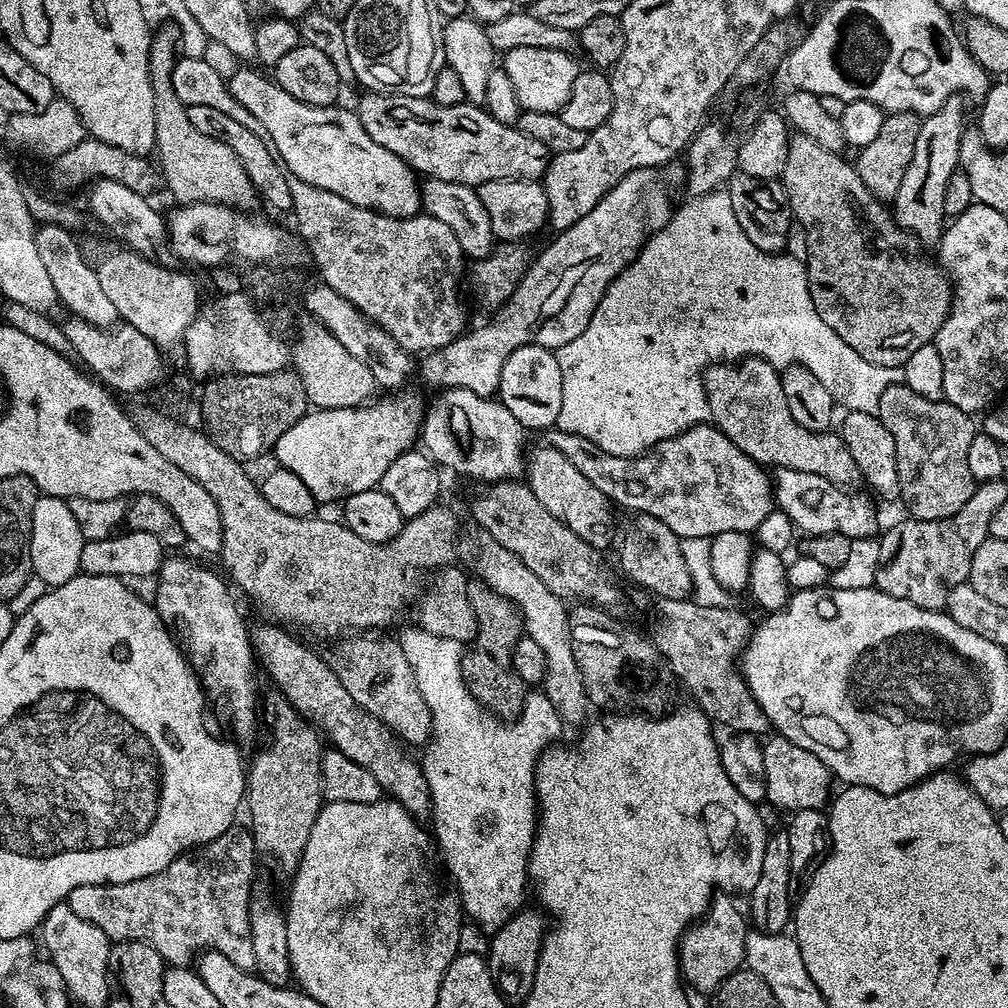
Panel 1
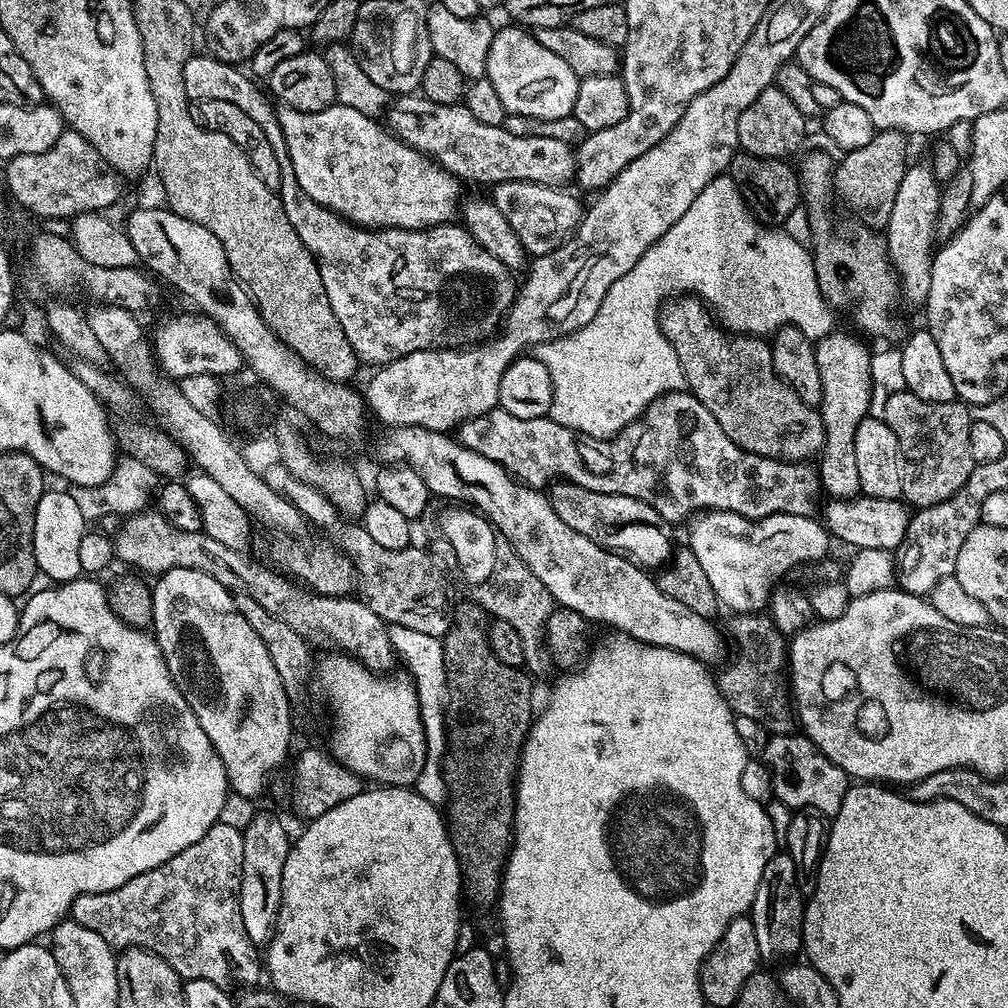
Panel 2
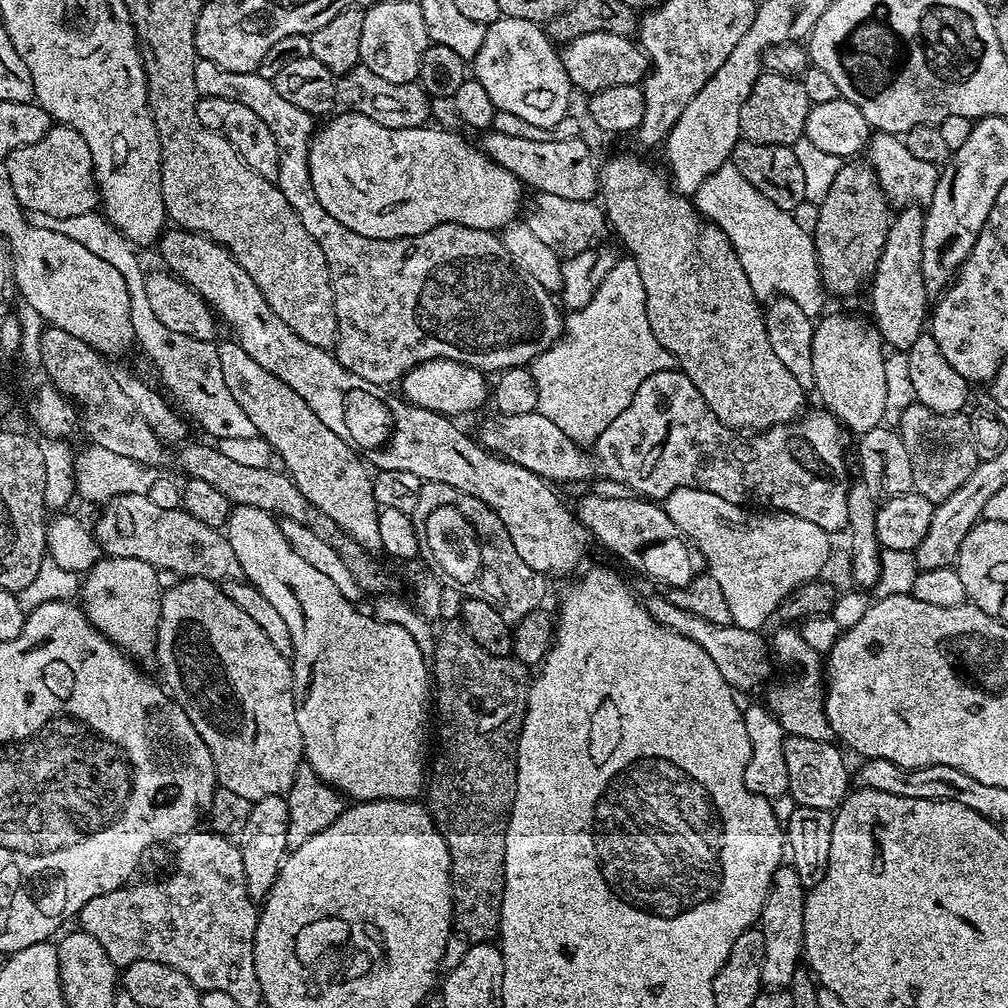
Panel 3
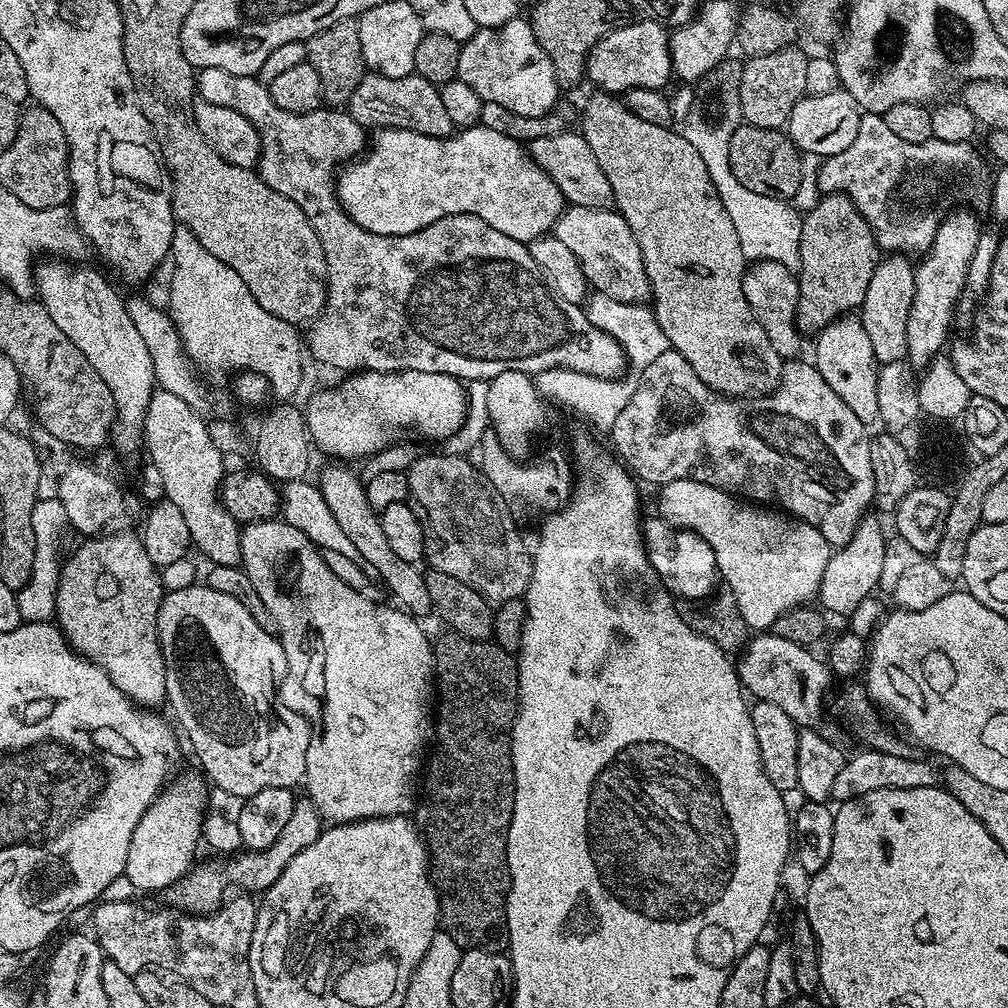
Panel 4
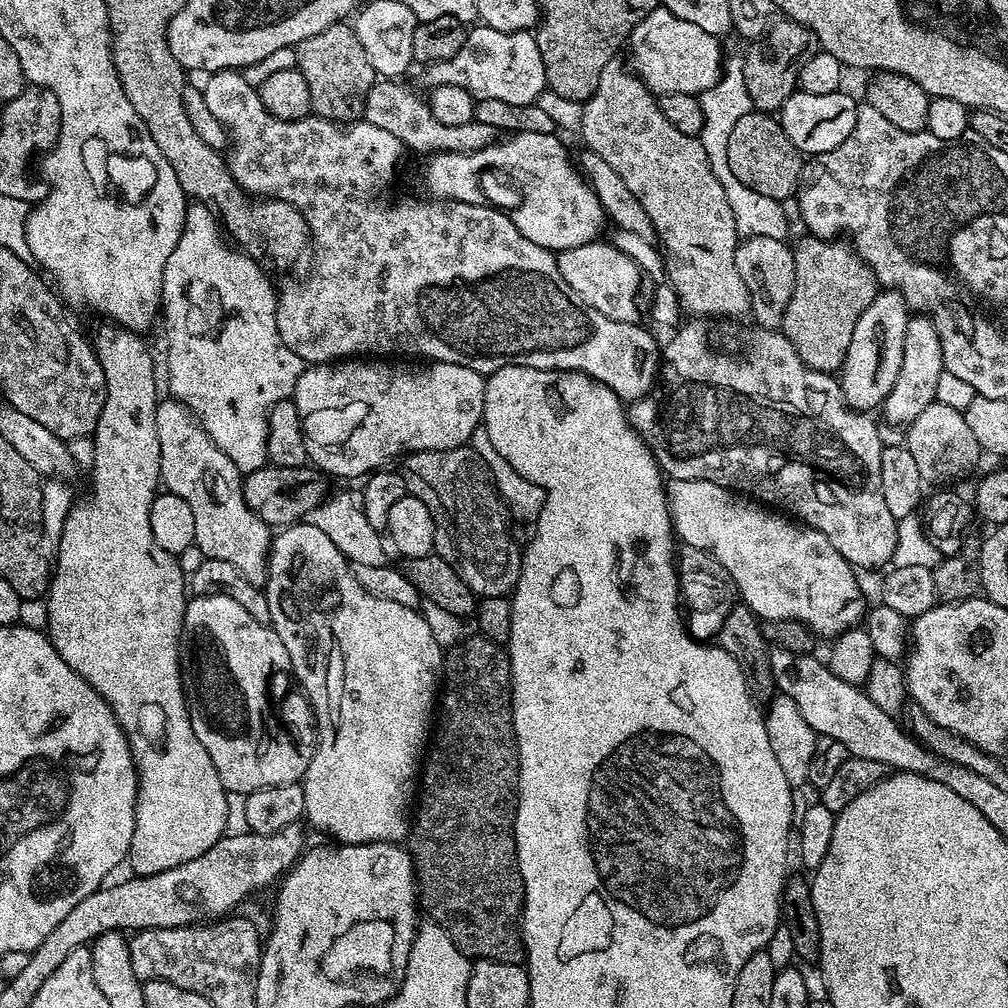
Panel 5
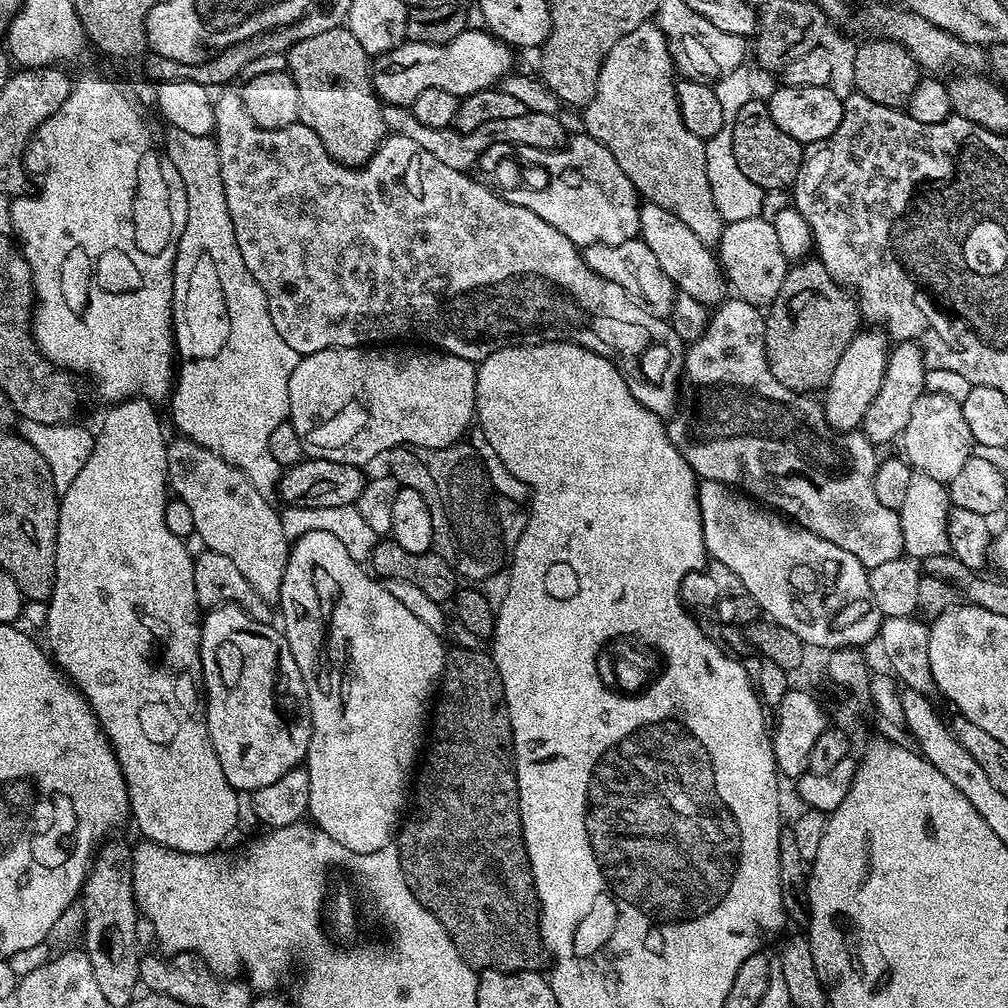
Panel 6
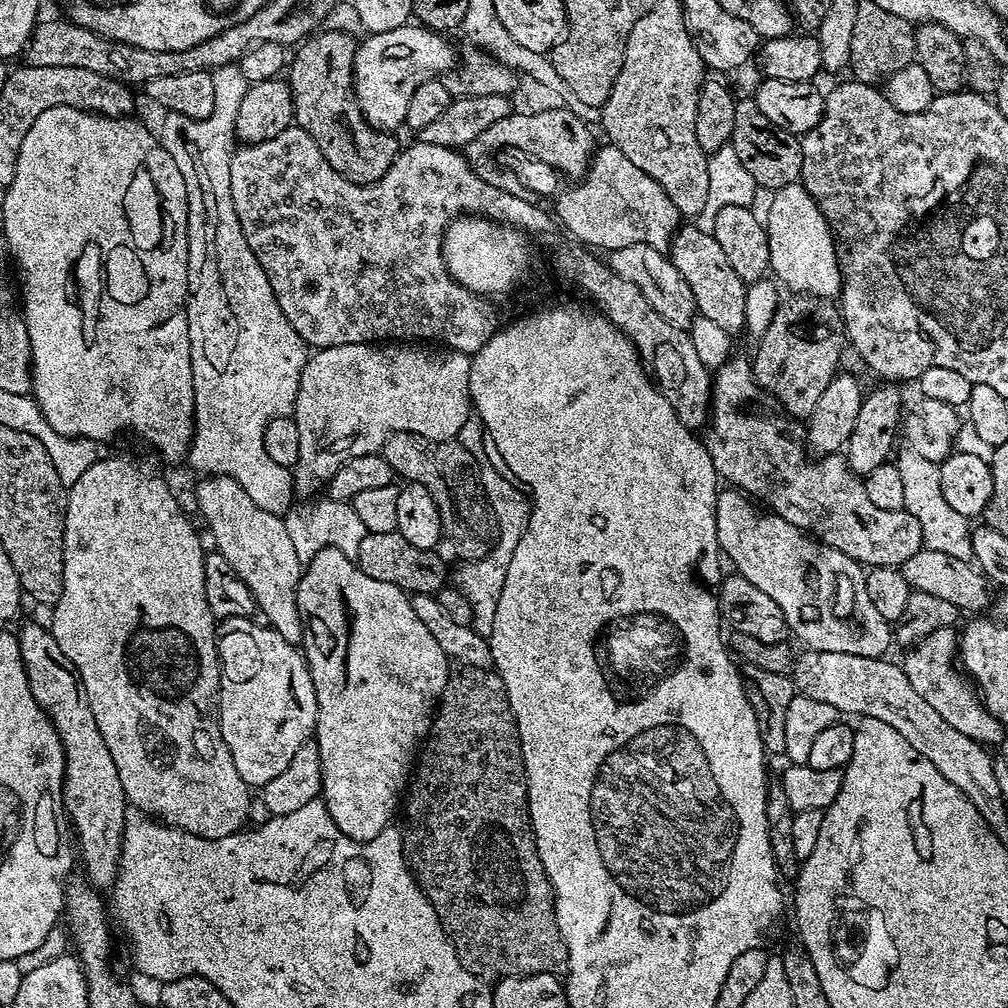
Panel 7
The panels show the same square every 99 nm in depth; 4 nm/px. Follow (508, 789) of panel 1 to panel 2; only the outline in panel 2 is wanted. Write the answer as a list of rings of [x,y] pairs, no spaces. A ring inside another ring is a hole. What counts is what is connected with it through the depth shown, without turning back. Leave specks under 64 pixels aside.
[[[398,624],[388,625],[392,651],[397,657],[404,659],[406,671],[412,677],[416,686],[418,702],[420,703],[420,717],[426,734],[426,750],[428,756],[424,759],[422,774],[415,782],[415,789],[426,802],[440,806],[445,803],[449,795],[446,783],[446,772],[442,761],[446,756],[446,721],[444,710],[448,698],[448,679],[446,678],[446,662],[444,661],[444,646],[439,636],[422,634],[422,630],[410,630],[410,626]]]

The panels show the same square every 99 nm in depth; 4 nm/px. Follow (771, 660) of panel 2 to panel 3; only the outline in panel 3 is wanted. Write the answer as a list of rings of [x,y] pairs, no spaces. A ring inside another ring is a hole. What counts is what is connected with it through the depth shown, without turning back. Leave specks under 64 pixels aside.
[[[780,627],[784,628],[778,629],[773,636],[770,636],[770,648],[775,655],[777,652],[786,663],[796,664],[796,677],[786,681],[785,684],[774,685],[775,683],[773,683],[767,689],[769,692],[766,707],[787,735],[830,742],[834,738],[834,734],[824,710],[826,692],[822,681],[821,657],[813,652],[810,646],[806,646],[806,642],[795,627]]]

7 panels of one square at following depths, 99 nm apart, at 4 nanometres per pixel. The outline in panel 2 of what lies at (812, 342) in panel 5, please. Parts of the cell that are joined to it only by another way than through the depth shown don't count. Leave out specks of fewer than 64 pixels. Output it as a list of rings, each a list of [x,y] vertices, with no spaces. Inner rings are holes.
[[[895,128],[877,131],[866,146],[858,146],[858,150],[844,152],[841,160],[834,168],[834,192],[845,204],[847,211],[867,228],[887,229],[890,222],[890,210],[894,210],[894,194],[898,194],[898,186],[902,186],[904,170],[909,163],[908,140],[905,133]]]

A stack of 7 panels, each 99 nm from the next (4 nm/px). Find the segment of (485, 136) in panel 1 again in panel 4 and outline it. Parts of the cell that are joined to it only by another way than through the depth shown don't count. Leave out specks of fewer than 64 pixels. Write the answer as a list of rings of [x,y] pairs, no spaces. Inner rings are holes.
[[[565,130],[556,136],[547,136],[531,141],[530,155],[558,186],[569,205],[577,204],[587,208],[607,208],[613,203],[610,178],[602,174],[602,166],[598,166],[598,158],[594,158],[594,150],[584,141],[579,131]]]

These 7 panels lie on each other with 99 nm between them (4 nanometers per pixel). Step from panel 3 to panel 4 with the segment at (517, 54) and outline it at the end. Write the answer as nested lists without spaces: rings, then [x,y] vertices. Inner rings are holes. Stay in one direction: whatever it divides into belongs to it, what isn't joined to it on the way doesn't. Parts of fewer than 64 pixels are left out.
[[[527,19],[511,20],[501,28],[482,28],[463,41],[458,58],[458,78],[466,86],[474,86],[483,100],[498,102],[514,114],[526,114],[526,118],[547,116],[561,99],[562,86],[556,80],[554,66],[546,58],[546,50],[538,46],[534,30]]]

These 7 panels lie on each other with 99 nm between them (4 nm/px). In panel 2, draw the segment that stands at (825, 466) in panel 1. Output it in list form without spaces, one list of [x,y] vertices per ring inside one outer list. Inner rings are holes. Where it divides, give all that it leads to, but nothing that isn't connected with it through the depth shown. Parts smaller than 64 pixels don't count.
[[[680,294],[664,301],[660,309],[660,329],[666,334],[672,352],[678,354],[687,391],[714,414],[718,426],[732,442],[747,452],[789,462],[804,462],[821,453],[825,429],[819,409],[802,402],[796,391],[781,379],[772,365],[771,347],[763,339],[729,334],[714,322],[713,313],[704,301],[691,294]]]

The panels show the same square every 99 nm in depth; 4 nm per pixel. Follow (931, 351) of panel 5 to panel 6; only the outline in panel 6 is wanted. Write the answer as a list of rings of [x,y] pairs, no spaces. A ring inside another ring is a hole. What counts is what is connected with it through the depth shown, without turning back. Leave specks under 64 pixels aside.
[[[902,340],[889,351],[882,386],[878,386],[878,395],[875,396],[874,402],[870,402],[870,410],[866,410],[866,418],[862,425],[864,436],[870,443],[883,446],[883,444],[890,443],[891,440],[896,442],[901,439],[914,402],[917,402],[919,396],[926,391],[924,387],[925,371],[924,352],[919,344],[914,344],[910,340]]]

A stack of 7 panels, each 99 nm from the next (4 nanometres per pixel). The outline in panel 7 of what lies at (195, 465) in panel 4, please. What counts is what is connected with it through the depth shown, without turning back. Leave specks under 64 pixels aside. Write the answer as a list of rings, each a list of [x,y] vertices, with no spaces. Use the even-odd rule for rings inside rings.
[[[208,476],[196,488],[196,504],[200,507],[200,512],[204,515],[204,520],[208,523],[208,528],[212,531],[212,540],[214,543],[215,551],[222,554],[222,558],[226,558],[226,562],[230,562],[230,566],[234,566],[234,574],[238,574],[238,578],[242,578],[242,582],[246,582],[246,586],[254,594],[256,599],[256,607],[259,615],[266,621],[267,627],[273,628],[278,634],[282,634],[282,638],[286,638],[286,642],[290,642],[294,645],[299,645],[304,638],[304,624],[300,621],[300,615],[298,614],[298,604],[296,602],[296,587],[300,581],[300,574],[302,571],[302,563],[298,560],[295,553],[293,543],[290,542],[289,535],[286,534],[286,526],[284,525],[281,517],[274,514],[266,514],[266,510],[262,510],[262,506],[257,506],[250,497],[246,495],[246,490],[242,490],[242,486],[238,486],[238,482],[234,482],[232,478],[226,478],[225,476]]]

